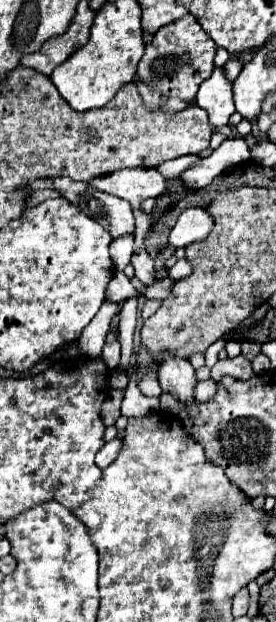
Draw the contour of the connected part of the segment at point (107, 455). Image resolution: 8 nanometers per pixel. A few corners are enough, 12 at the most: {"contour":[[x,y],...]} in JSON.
{"contour":[[122,438],[106,442],[96,454],[96,466],[104,470],[116,460]]}

